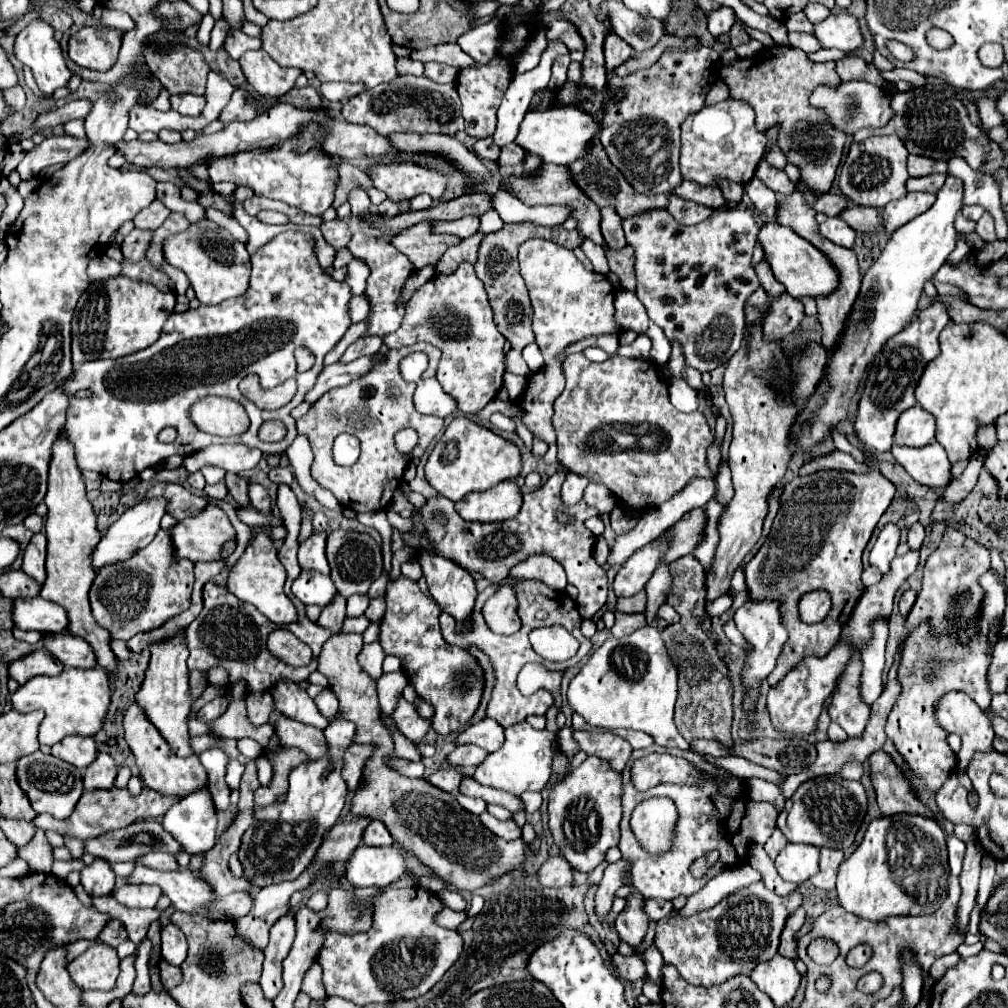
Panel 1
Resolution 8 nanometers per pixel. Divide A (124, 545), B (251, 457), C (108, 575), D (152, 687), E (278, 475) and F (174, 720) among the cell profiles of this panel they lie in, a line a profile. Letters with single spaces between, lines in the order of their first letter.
A
B
C
D F
E

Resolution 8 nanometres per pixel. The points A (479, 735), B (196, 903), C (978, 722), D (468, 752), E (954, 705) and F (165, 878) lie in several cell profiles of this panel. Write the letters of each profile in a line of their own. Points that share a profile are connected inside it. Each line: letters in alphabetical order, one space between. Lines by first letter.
A
B F
C E
D

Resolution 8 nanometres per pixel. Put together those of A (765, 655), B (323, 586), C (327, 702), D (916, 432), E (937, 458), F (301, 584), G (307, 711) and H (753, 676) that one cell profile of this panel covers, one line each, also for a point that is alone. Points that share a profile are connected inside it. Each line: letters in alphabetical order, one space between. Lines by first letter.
A H
B F
C
D
E
G

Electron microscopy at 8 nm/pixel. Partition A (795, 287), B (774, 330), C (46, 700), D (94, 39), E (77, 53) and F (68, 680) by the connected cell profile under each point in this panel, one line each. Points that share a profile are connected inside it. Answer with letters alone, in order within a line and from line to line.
A
B
C F
D E

